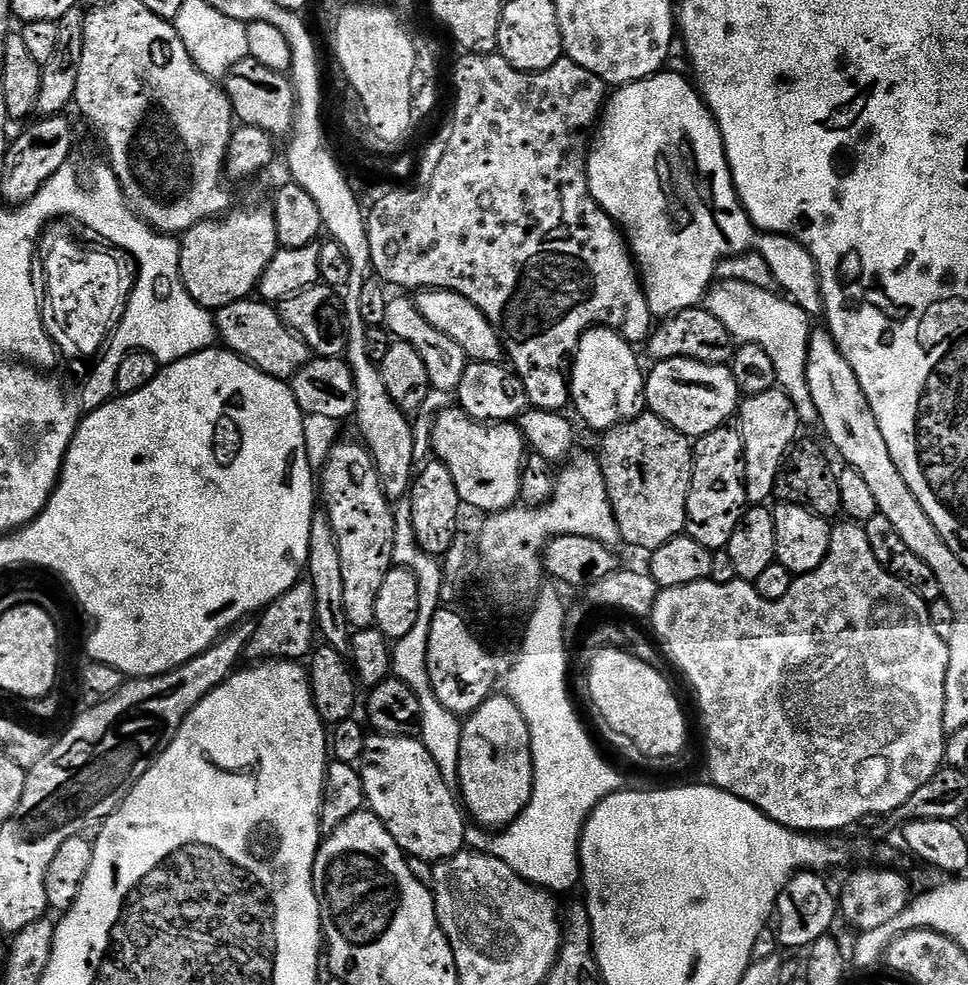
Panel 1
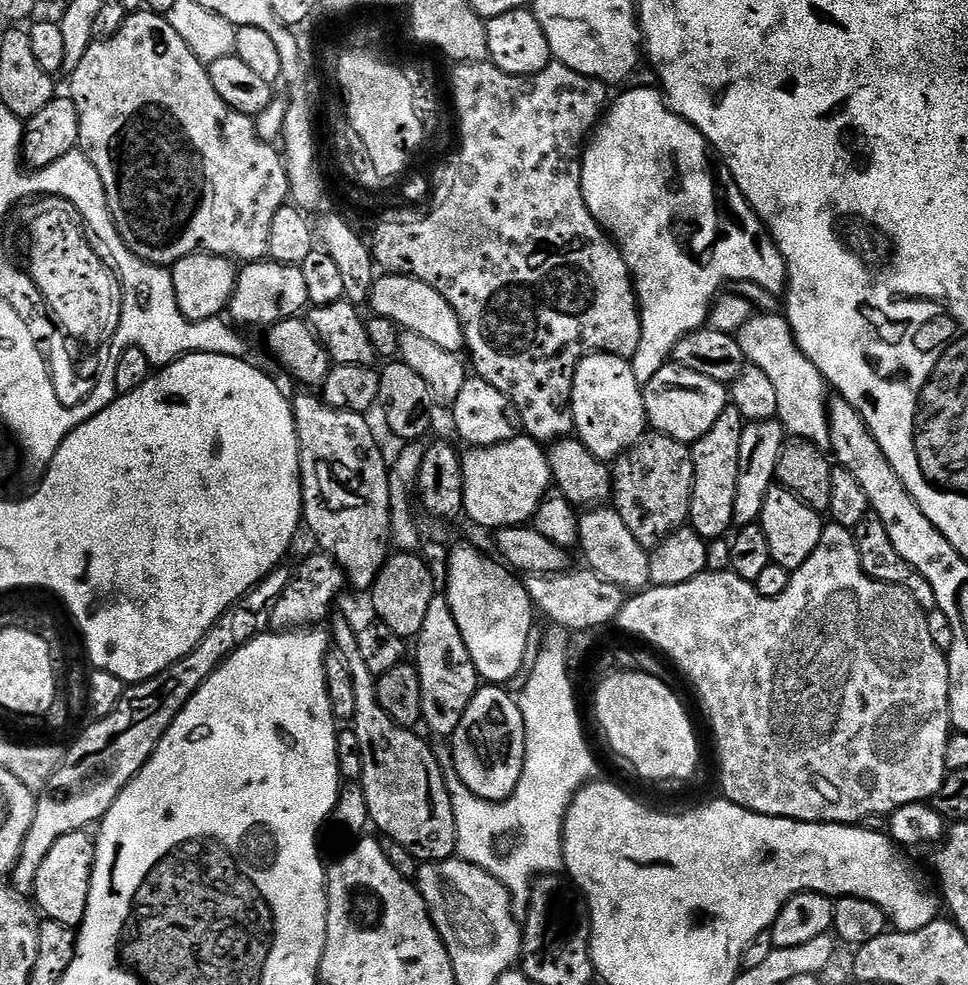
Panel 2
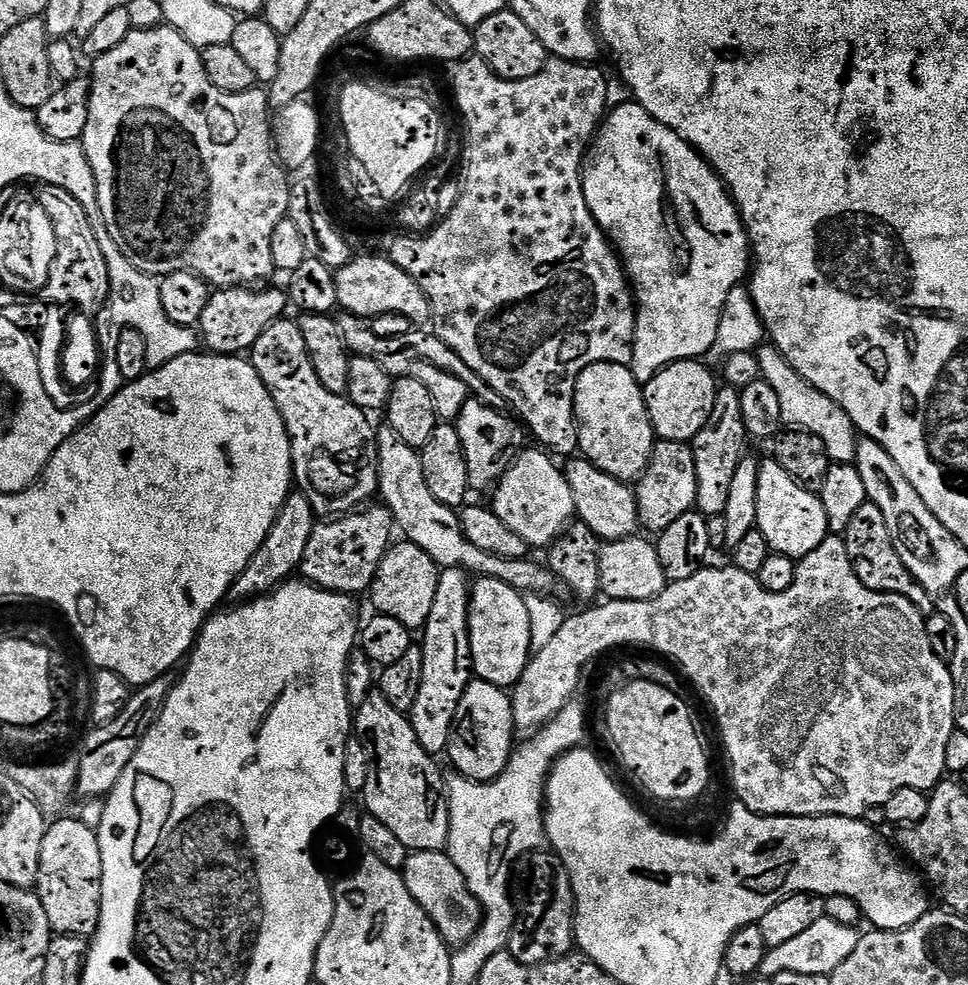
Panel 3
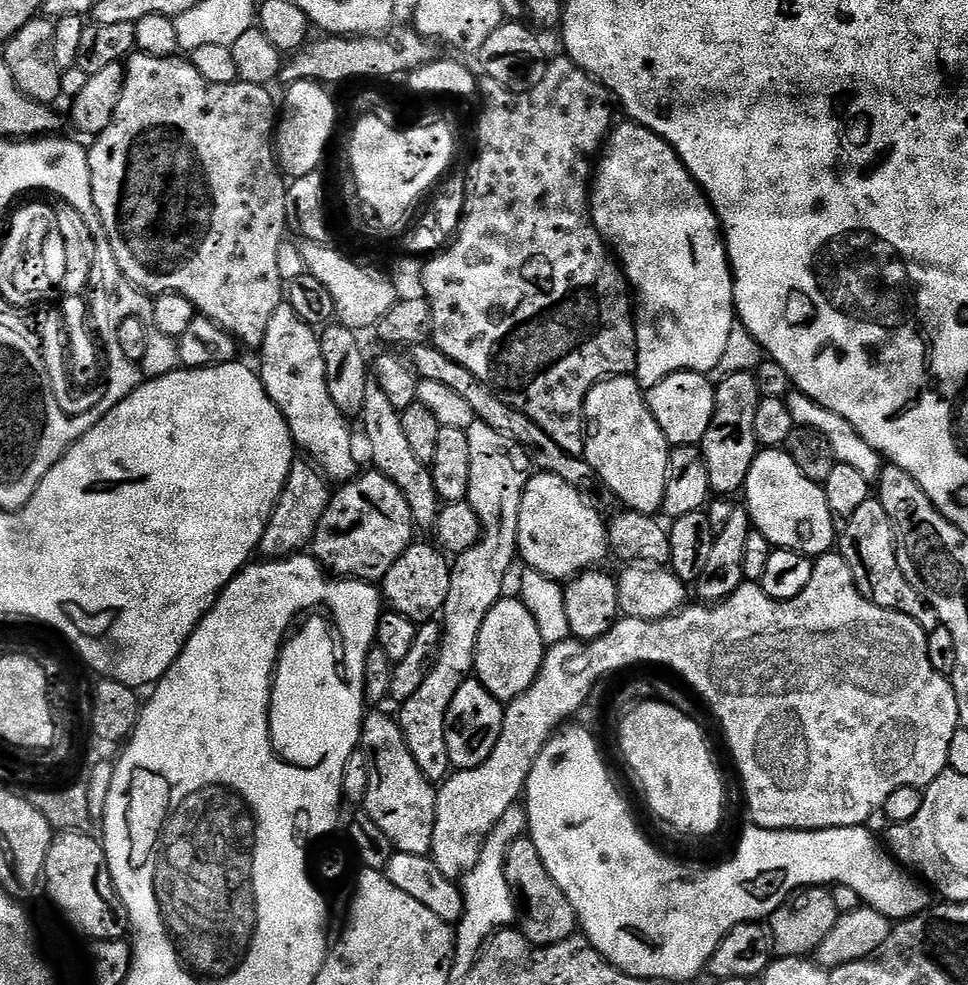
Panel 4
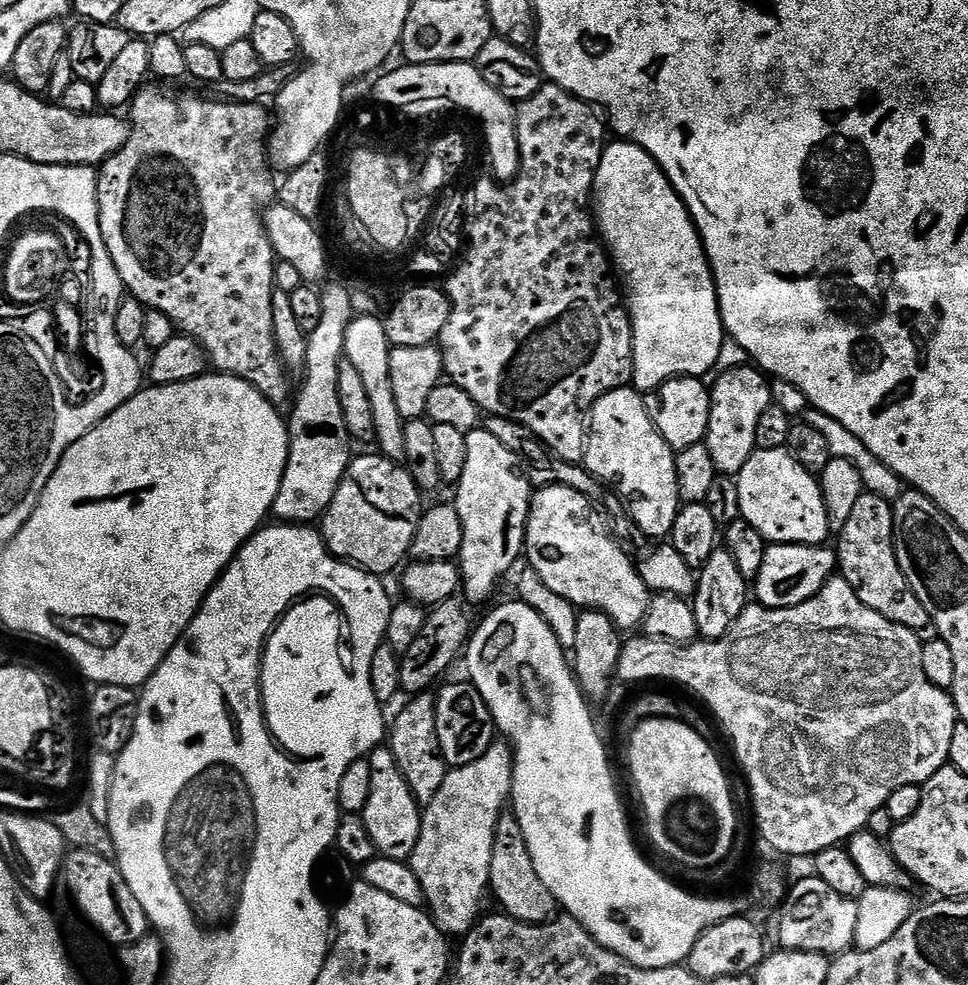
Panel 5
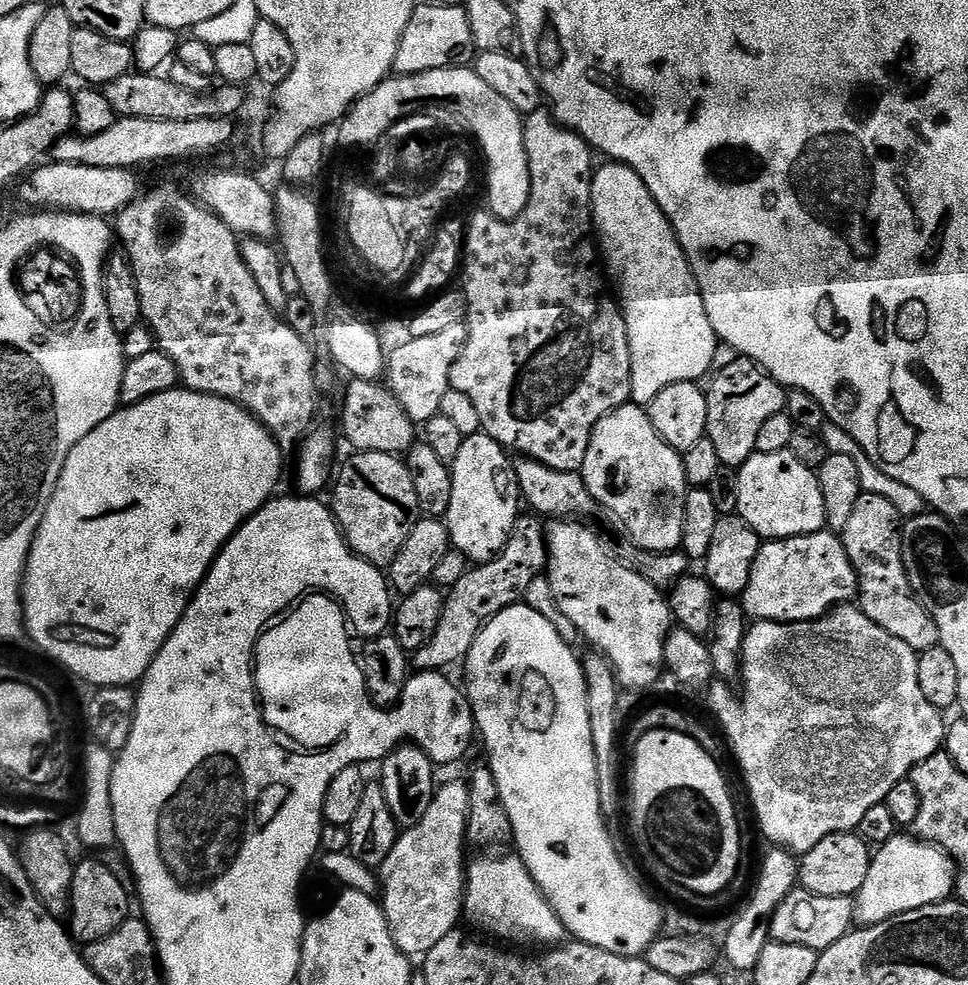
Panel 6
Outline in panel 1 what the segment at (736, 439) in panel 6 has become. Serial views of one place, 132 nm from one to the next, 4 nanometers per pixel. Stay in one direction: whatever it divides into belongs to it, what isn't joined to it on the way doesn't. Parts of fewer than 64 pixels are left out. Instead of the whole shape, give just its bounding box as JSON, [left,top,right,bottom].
[686,427,748,550]

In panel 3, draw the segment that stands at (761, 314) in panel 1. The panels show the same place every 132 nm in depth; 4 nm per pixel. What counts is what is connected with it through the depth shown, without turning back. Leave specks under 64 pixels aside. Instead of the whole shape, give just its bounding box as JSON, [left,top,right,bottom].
[758,346,858,464]

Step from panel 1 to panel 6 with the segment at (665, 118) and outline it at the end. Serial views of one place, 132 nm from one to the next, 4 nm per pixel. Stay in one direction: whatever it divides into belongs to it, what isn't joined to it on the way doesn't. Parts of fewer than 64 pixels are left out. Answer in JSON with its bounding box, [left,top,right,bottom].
[592,162,718,406]

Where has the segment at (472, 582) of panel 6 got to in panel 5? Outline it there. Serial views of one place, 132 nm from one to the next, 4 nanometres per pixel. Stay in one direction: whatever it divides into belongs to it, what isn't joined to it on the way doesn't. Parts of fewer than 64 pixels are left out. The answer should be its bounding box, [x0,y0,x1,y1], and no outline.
[400,598,474,694]

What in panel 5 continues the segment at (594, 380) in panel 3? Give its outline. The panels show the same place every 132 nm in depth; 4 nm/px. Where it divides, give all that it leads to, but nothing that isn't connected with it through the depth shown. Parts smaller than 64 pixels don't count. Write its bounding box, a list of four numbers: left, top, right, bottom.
[583,386,682,538]

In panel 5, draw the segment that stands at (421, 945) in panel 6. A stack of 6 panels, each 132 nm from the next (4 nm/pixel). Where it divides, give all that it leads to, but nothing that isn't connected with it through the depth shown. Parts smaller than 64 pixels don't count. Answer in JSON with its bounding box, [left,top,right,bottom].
[410,742,515,937]

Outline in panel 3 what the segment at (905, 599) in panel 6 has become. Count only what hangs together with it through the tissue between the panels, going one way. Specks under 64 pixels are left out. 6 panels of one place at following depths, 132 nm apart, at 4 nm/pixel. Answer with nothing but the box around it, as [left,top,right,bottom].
[842,502,936,618]

